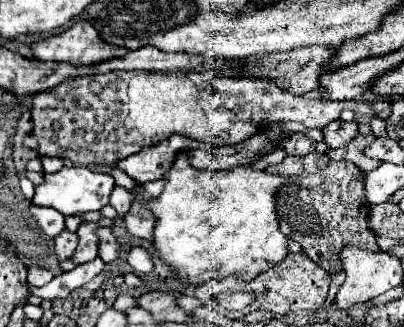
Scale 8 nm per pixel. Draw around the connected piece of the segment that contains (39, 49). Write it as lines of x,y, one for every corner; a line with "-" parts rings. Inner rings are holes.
77,21
65,33
33,43
33,57
43,61
69,61
79,65
91,65
113,57
123,57
123,47
111,47
99,39
91,21

